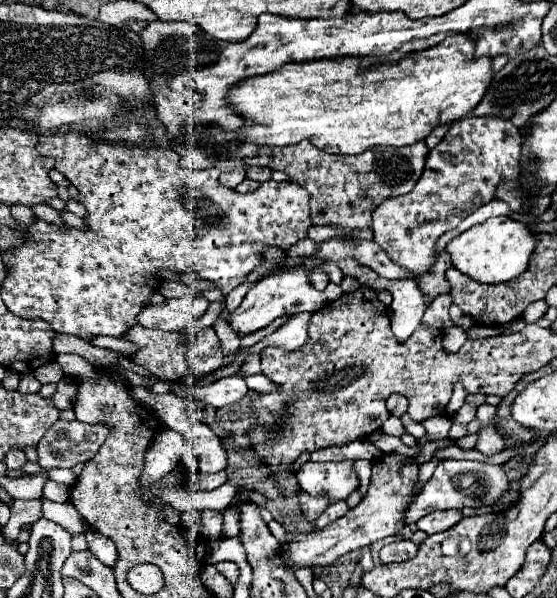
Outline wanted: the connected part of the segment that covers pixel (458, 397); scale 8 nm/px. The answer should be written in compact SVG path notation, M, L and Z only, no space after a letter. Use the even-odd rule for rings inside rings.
M457 383L457 385L455 385L455 393L453 393L453 397L451 397L451 403L447 405L447 415L453 415L455 411L459 411L461 405L465 403L467 395L469 395L469 393L465 391L465 387L463 387L461 383Z

